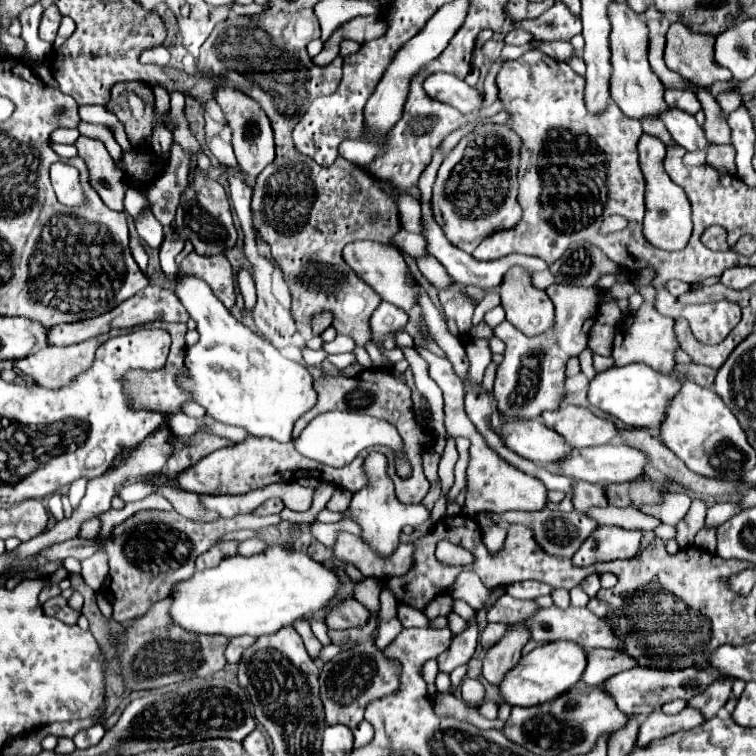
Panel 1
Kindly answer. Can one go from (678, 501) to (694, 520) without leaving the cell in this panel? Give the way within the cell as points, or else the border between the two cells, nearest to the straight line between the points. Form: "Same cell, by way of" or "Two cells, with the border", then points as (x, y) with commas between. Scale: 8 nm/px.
Two cells, with the border (676, 527), (678, 522), (688, 513), (692, 497)

